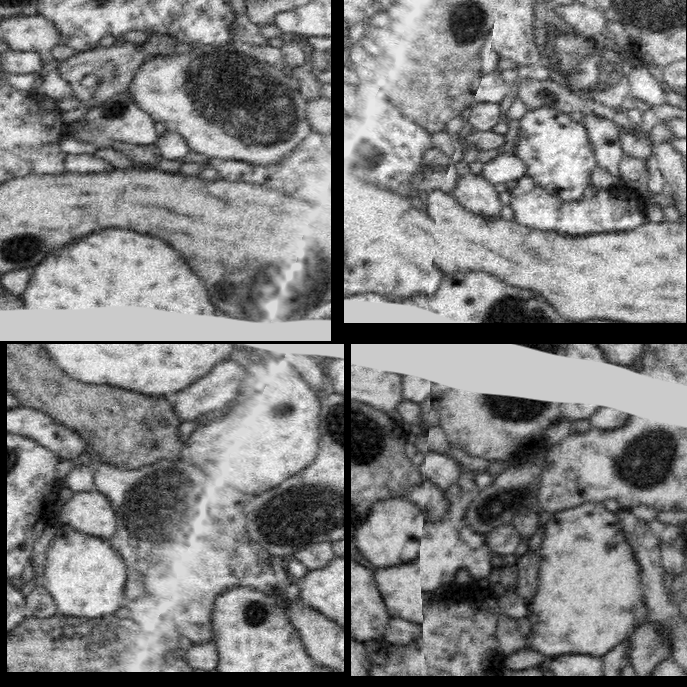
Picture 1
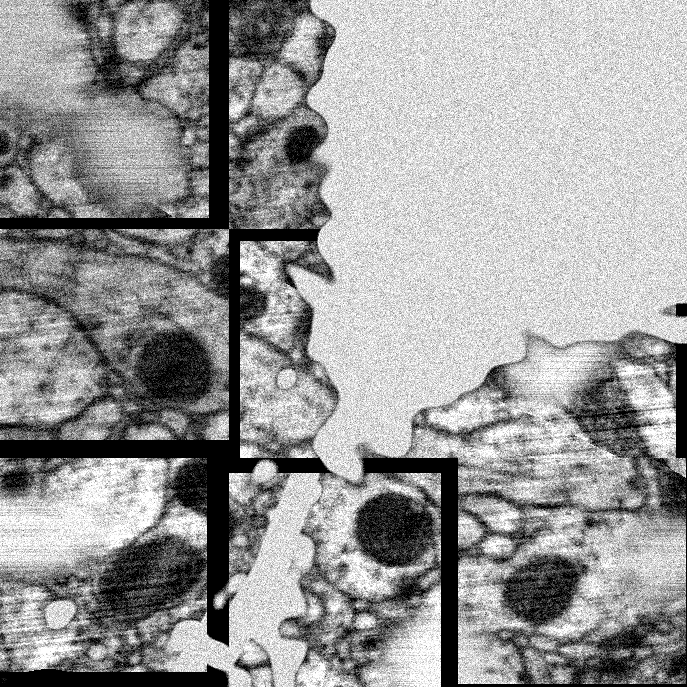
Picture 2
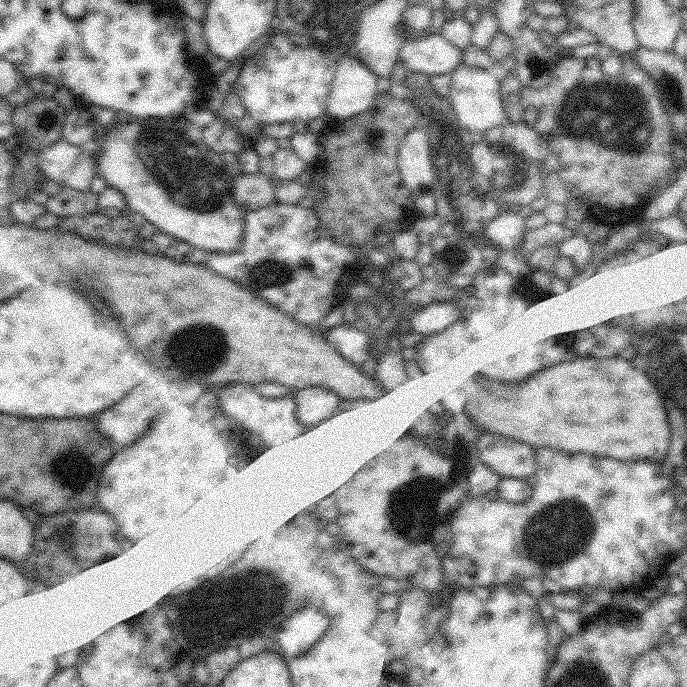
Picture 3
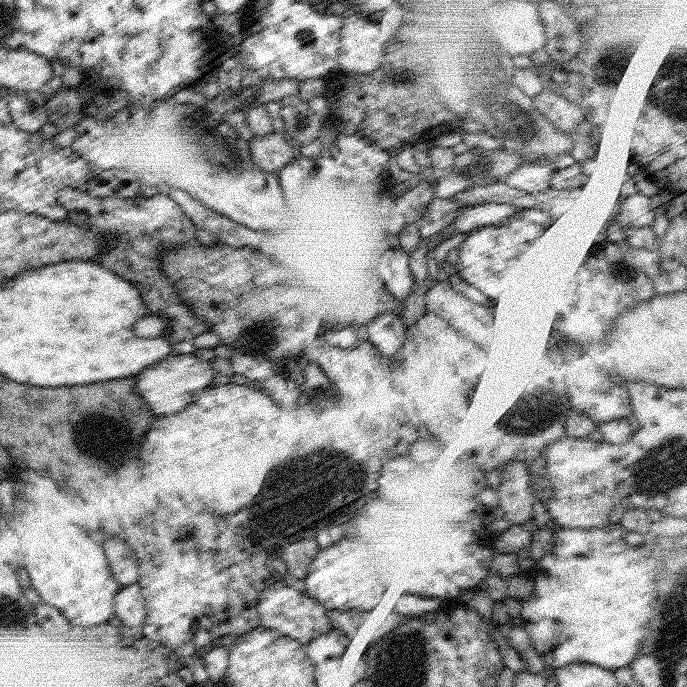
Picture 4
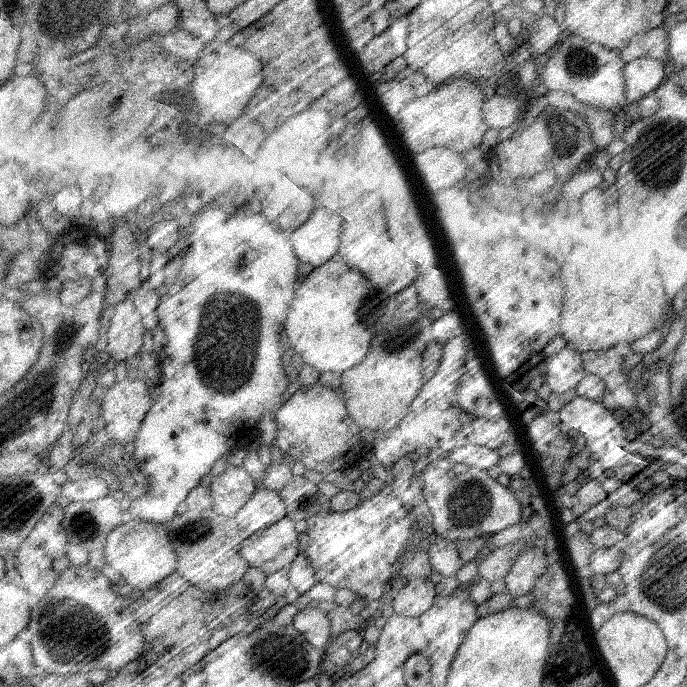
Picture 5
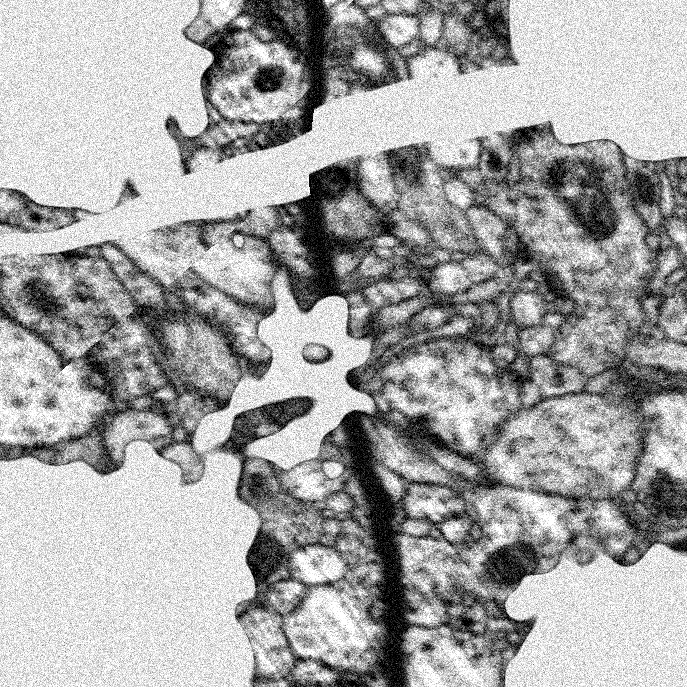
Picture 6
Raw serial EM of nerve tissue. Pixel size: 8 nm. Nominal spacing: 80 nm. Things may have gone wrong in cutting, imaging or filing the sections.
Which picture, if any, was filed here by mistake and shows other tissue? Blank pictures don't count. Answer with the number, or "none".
5

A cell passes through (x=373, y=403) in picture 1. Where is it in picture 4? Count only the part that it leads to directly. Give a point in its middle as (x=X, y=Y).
(x=361, y=375)

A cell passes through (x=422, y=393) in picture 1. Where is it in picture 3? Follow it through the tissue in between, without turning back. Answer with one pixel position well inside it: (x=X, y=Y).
(x=315, y=403)

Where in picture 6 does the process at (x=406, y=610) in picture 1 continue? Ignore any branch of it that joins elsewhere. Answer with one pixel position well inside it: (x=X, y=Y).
(x=345, y=626)

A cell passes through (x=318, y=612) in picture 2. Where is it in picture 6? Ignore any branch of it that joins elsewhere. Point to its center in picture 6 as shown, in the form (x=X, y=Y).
(x=318, y=564)

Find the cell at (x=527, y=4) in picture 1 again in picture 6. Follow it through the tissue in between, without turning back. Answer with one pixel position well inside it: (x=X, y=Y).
(x=376, y=179)

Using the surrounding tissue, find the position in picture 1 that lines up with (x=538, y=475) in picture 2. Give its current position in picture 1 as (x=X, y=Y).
(x=643, y=293)

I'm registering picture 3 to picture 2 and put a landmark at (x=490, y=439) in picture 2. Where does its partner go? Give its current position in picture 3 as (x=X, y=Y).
(x=528, y=382)

